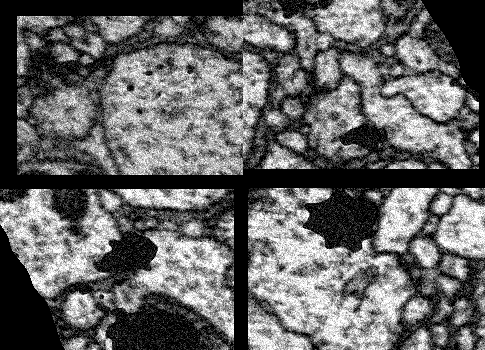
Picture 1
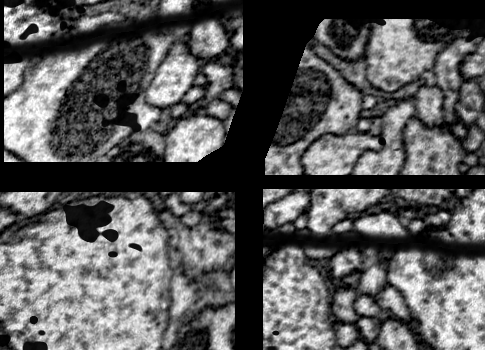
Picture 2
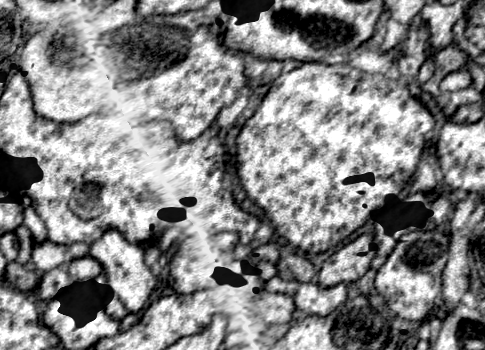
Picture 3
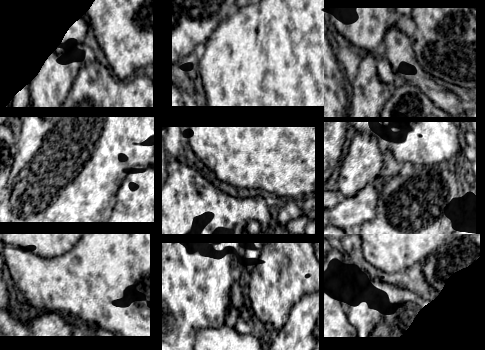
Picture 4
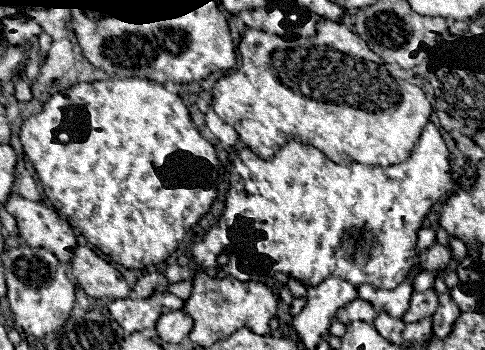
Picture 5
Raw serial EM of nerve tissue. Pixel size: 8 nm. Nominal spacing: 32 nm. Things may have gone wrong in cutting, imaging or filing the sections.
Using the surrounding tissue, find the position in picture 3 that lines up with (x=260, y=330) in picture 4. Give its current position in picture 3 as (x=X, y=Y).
(x=160, y=276)

